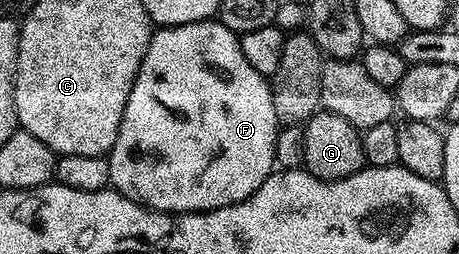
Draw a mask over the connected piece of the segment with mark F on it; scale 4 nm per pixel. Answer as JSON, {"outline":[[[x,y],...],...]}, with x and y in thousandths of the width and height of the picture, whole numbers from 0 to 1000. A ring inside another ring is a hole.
{"outline":[[[464,71],[440,75],[431,91],[412,91],[390,106],[357,106],[338,118],[327,142],[322,209],[314,209],[314,240],[305,256],[305,287],[296,287],[296,319],[288,335],[288,366],[279,366],[279,413],[270,413],[270,461],[261,476],[261,524],[253,524],[253,555],[237,602],[240,717],[246,748],[259,752],[290,799],[322,815],[331,831],[364,839],[403,839],[407,831],[460,831],[495,815],[508,799],[532,791],[575,728],[575,713],[599,669],[597,591],[610,488],[601,461],[593,366],[582,299],[558,287],[549,256],[540,256],[540,224],[527,205],[525,150],[512,126],[468,83]]]}

